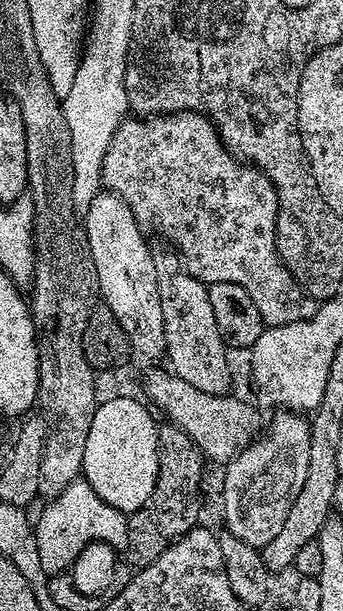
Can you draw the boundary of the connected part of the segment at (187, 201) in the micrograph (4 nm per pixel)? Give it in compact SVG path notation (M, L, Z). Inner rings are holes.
M182 111L179 113L163 113L156 117L130 116L121 122L121 126L115 131L111 143L107 147L107 155L103 155L103 165L101 167L101 185L108 192L114 193L127 207L133 212L133 217L138 225L153 229L158 229L167 240L170 241L172 248L181 259L181 264L185 266L186 273L190 273L195 279L199 279L207 287L215 283L235 283L251 295L251 300L255 302L255 308L259 315L264 319L266 326L286 325L287 323L299 323L303 319L309 319L315 315L318 302L309 297L303 291L303 287L293 276L291 271L281 262L281 256L277 250L277 189L271 183L271 179L262 173L260 169L242 163L225 148L225 142L221 139L221 134L217 132L216 124L206 114L196 111Z

